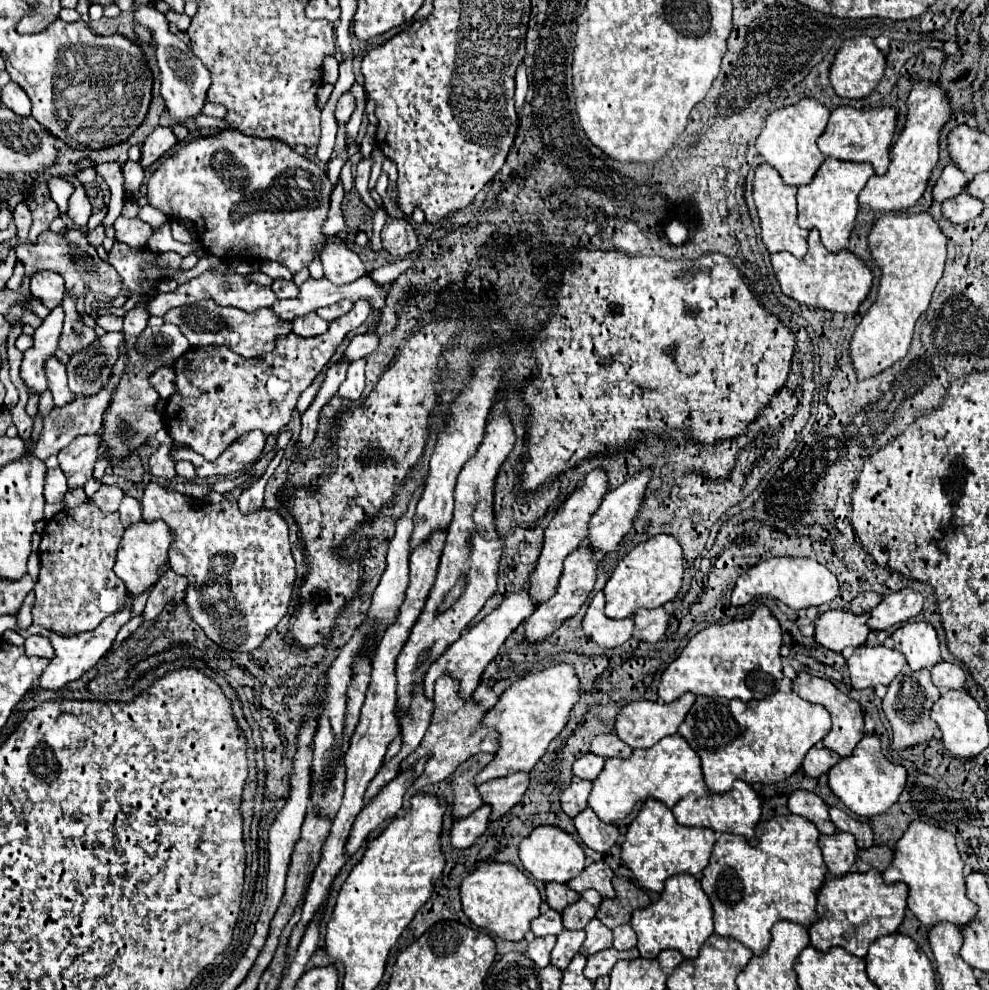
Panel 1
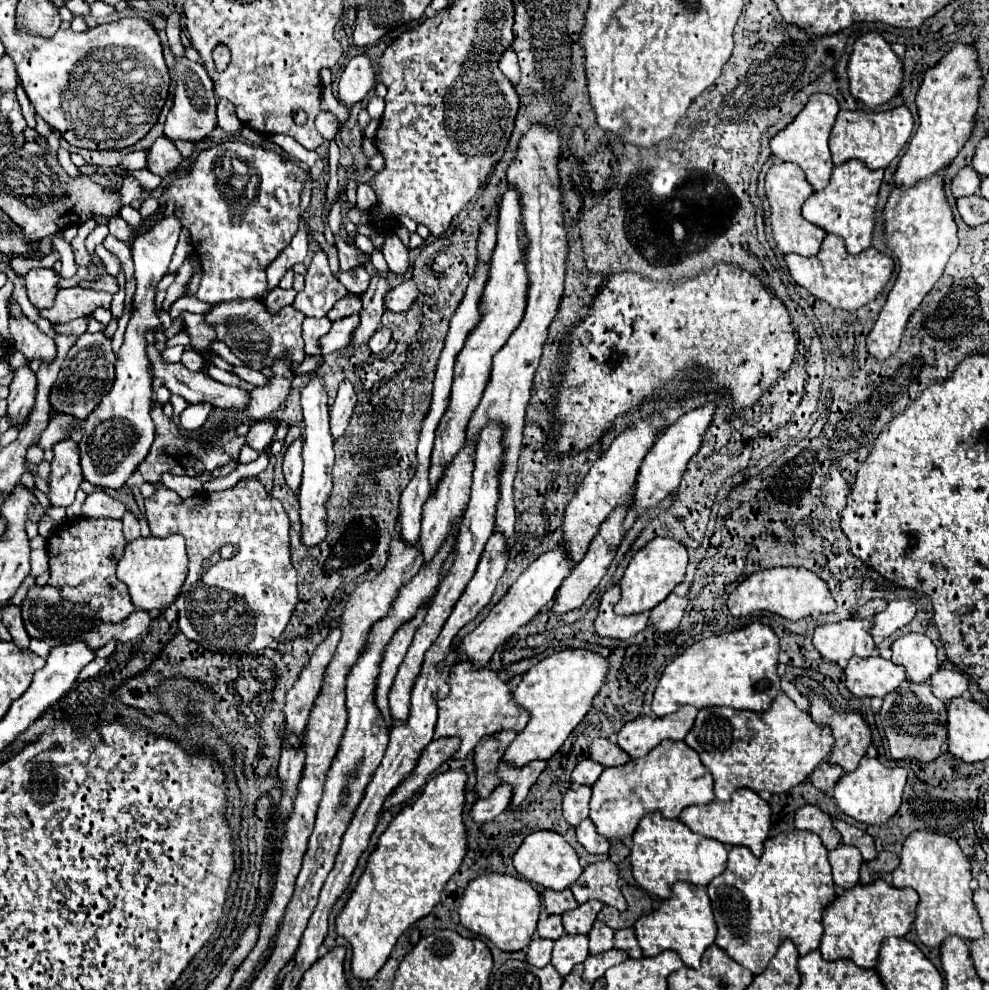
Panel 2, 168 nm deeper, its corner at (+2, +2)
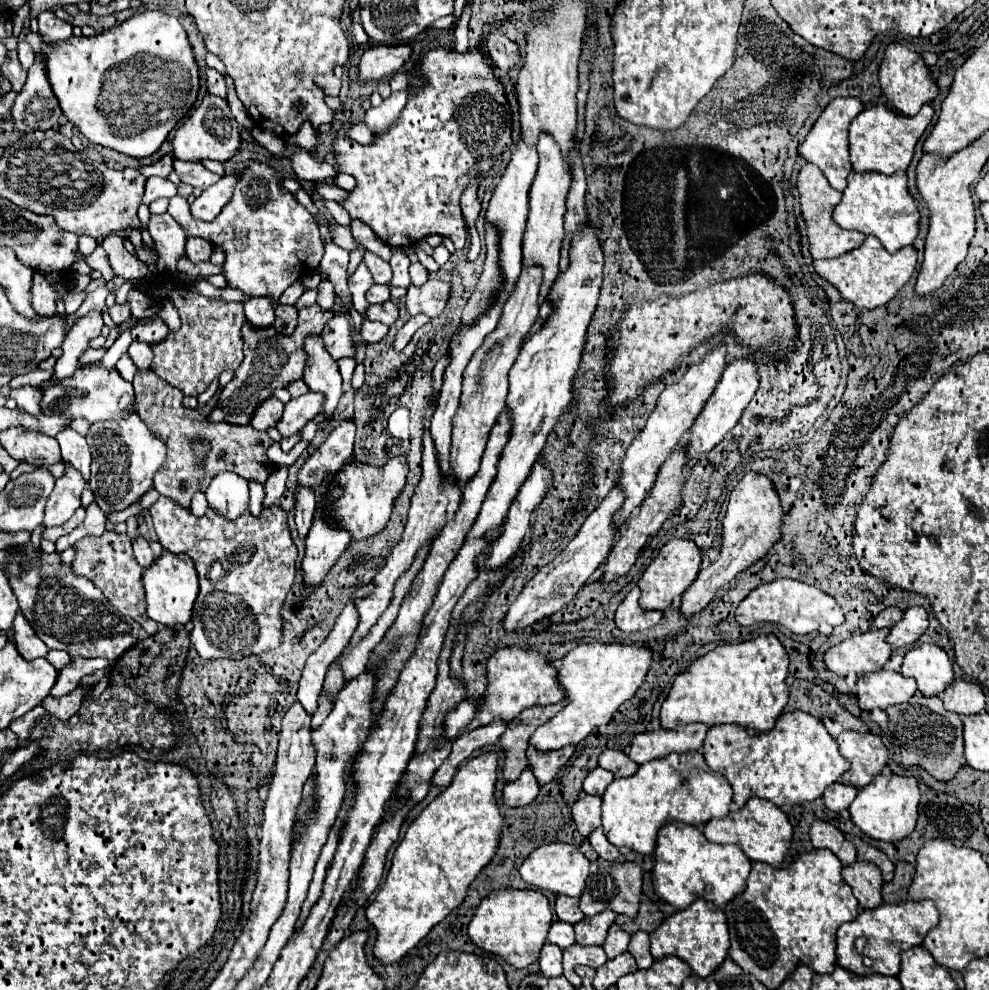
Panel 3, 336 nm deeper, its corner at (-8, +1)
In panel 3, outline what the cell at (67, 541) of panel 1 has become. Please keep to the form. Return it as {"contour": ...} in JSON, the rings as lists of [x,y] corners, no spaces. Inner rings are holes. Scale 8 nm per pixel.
{"contour":[[[105,532],[101,538],[87,536],[75,544],[77,548],[77,558],[73,562],[73,570],[79,576],[89,578],[97,588],[103,590],[107,600],[125,616],[131,616],[137,620],[143,630],[149,636],[155,636],[159,632],[159,624],[149,620],[145,616],[145,590],[141,588],[141,566],[135,562],[133,550],[131,550],[131,540],[127,534],[115,534],[115,532]]]}

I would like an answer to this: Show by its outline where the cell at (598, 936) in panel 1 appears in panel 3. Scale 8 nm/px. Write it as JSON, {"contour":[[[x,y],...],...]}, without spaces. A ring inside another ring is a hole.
{"contour":[[[613,924],[609,928],[609,936],[603,944],[603,950],[605,950],[607,958],[617,958],[619,954],[623,954],[629,946],[629,940],[631,940],[631,936],[627,932],[623,932],[621,928],[617,928],[617,924]]]}

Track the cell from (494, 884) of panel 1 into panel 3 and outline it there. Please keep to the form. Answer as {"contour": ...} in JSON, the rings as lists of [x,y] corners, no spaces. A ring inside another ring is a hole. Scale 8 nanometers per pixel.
{"contour":[[[505,888],[491,892],[477,906],[473,920],[469,922],[469,938],[477,948],[499,956],[513,968],[521,970],[539,960],[539,952],[545,944],[551,922],[553,914],[549,908],[549,900],[539,890]]]}

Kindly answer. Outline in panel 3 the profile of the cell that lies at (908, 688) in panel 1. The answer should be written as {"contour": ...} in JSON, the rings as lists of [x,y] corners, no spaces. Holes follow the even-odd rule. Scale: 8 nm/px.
{"contour":[[[919,692],[909,702],[891,706],[885,712],[889,716],[889,732],[901,750],[901,764],[905,768],[921,766],[941,782],[955,778],[957,770],[965,764],[961,716],[945,710],[939,698],[925,698]]]}

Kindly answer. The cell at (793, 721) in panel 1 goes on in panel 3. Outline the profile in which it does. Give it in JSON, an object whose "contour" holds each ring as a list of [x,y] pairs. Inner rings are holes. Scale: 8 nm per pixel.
{"contour":[[[805,712],[781,714],[775,726],[761,736],[749,736],[745,728],[735,724],[709,728],[703,752],[709,768],[729,780],[733,802],[739,808],[743,808],[751,796],[765,798],[775,806],[811,802],[849,770],[849,762],[839,754],[839,746],[829,736],[823,722]]]}

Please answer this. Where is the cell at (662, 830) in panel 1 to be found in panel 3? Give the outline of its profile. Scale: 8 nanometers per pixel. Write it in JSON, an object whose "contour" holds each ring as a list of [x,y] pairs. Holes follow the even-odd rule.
{"contour":[[[669,822],[659,830],[653,866],[653,888],[659,898],[685,910],[697,898],[705,898],[715,906],[725,906],[733,896],[745,890],[751,870],[751,860],[737,846],[717,846],[709,842],[697,826]]]}

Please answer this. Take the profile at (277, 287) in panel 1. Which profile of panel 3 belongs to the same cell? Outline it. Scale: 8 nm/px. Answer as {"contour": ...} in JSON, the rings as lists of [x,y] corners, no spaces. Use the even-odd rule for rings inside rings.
{"contour":[[[277,306],[275,308],[275,328],[281,336],[291,336],[297,328],[297,310],[293,306]]]}

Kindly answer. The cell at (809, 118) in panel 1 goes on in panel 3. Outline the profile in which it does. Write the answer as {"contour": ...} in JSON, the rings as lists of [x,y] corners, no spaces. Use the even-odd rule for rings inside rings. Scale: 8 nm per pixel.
{"contour":[[[835,98],[829,102],[829,106],[823,110],[819,120],[813,124],[811,132],[807,134],[805,142],[799,146],[799,156],[803,156],[807,162],[813,162],[821,168],[821,172],[827,176],[829,184],[835,190],[845,190],[847,176],[853,170],[849,160],[849,124],[857,114],[861,114],[865,106],[857,98]]]}

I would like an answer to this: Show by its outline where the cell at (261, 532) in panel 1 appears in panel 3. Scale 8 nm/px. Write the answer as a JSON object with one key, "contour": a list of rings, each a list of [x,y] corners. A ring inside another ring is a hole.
{"contour":[[[159,496],[159,500],[149,508],[149,512],[153,518],[153,528],[159,538],[159,544],[173,554],[187,554],[195,562],[201,592],[193,608],[191,642],[199,652],[199,656],[205,660],[215,660],[215,658],[241,660],[245,656],[253,656],[277,648],[281,644],[279,612],[287,592],[293,586],[295,558],[297,558],[297,548],[289,534],[285,510],[273,506],[263,510],[257,518],[245,512],[235,522],[231,522],[213,510],[207,510],[203,518],[195,518],[189,510],[181,508],[177,502]]]}

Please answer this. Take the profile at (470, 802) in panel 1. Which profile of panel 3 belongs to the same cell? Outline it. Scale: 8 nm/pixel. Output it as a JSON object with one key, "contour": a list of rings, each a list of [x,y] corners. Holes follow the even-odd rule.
{"contour":[[[561,700],[557,704],[549,704],[545,708],[529,708],[517,720],[511,720],[507,724],[505,734],[501,736],[499,744],[505,748],[505,766],[503,766],[503,776],[507,782],[515,782],[521,772],[527,768],[527,746],[529,746],[529,736],[533,736],[535,728],[553,718],[569,700]]]}

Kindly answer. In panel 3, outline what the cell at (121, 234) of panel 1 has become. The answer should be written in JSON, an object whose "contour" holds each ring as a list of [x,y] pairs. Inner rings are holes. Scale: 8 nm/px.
{"contour":[[[253,162],[241,174],[241,182],[237,184],[231,202],[213,222],[195,220],[183,198],[173,198],[173,202],[169,202],[169,214],[183,224],[189,236],[201,236],[225,250],[225,278],[231,288],[239,288],[249,296],[279,300],[285,288],[303,274],[313,272],[323,258],[325,244],[319,236],[315,216],[309,214],[291,192],[283,190],[281,176],[265,164]]]}

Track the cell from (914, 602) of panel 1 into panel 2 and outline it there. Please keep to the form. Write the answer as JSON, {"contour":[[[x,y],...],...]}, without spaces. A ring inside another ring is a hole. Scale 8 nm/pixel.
{"contour":[[[909,599],[891,601],[885,611],[881,611],[873,617],[871,635],[873,635],[873,639],[879,641],[879,639],[891,635],[893,631],[901,629],[903,625],[907,625],[913,617],[915,617],[915,603],[913,601],[909,601]]]}

